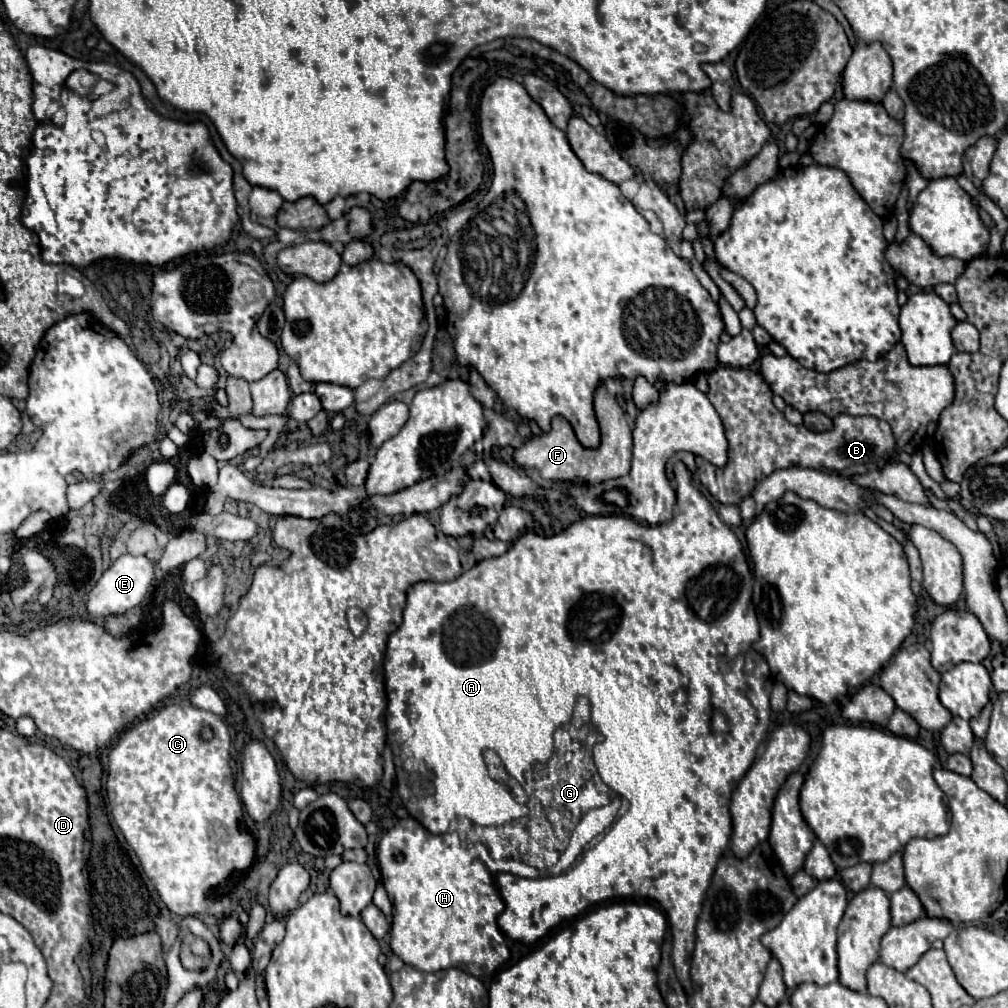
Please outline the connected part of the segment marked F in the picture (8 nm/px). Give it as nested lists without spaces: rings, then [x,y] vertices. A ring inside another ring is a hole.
[[[601,385],[595,393],[595,411],[597,421],[601,425],[601,445],[597,449],[587,449],[579,445],[571,425],[563,417],[555,417],[551,423],[551,431],[539,437],[525,439],[521,447],[513,451],[513,461],[523,469],[537,469],[539,475],[547,481],[573,481],[573,483],[603,483],[609,479],[617,479],[629,473],[631,463],[631,429],[627,425],[627,417],[619,403],[607,393],[605,385]]]

